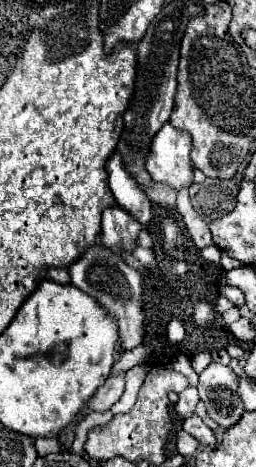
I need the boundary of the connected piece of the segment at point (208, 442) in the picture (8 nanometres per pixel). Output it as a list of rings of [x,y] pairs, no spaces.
[[[200,416],[188,418],[188,420],[182,424],[182,428],[184,428],[184,432],[188,432],[190,436],[194,436],[202,446],[216,448],[216,436],[214,436],[214,432],[202,422]]]

